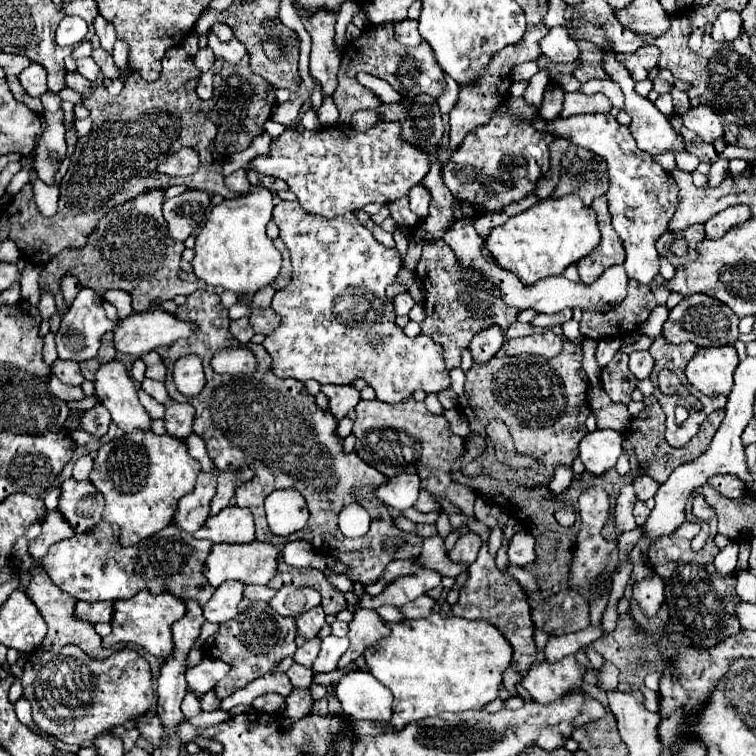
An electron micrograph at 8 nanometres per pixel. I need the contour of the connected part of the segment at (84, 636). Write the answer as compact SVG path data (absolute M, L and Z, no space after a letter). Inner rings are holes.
M32 565L32 567L30 567L30 573L32 573L32 579L30 579L30 583L28 583L28 587L26 587L24 591L28 593L28 597L32 599L32 603L38 607L40 615L44 617L44 621L46 621L46 625L48 625L48 633L46 633L46 637L44 637L44 649L56 651L56 649L62 649L64 645L70 645L70 643L72 643L72 645L78 645L86 655L90 655L90 657L94 657L94 659L106 659L106 657L110 657L114 651L118 651L118 649L124 647L124 643L120 643L120 645L114 645L114 647L110 647L110 649L104 649L104 647L100 645L100 635L94 631L94 625L82 623L82 621L78 621L78 619L74 617L76 599L74 599L72 595L64 593L60 587L56 587L56 585L50 581L50 577L46 575L46 571L44 571L42 567Z

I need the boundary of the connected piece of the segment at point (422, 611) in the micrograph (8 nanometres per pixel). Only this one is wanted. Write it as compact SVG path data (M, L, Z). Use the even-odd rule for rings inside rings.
M420 595L418 599L402 605L402 607L400 607L400 613L402 613L406 619L422 619L422 617L428 617L432 605L434 605L434 599L430 599L428 595Z

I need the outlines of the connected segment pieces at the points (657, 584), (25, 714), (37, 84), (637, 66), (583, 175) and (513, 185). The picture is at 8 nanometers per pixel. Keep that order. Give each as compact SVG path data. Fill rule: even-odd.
M654 573L650 577L644 577L644 581L634 583L634 599L638 601L642 611L648 617L652 617L660 609L660 605L664 601L664 591L662 591L660 577Z
M24 695L16 701L16 715L24 725L28 725L30 729L36 729L36 723L32 721L32 715L30 715L30 701Z
M30 63L22 73L20 73L20 83L24 87L24 91L30 97L40 97L42 93L48 91L46 87L46 69L42 69L42 65Z
M644 45L640 49L636 49L634 53L618 53L616 59L630 71L632 79L634 81L644 81L648 79L648 69L656 67L658 65L658 47L652 47L652 45Z
M572 145L562 155L560 163L560 181L556 185L556 191L552 193L552 199L560 199L564 195L578 195L586 207L590 203L604 195L608 189L608 167L604 165L604 159L584 147Z
M520 97L510 103L504 117L490 119L490 123L478 127L464 139L464 143L452 153L448 165L442 169L444 185L456 199L480 207L484 205L486 211L500 211L502 207L520 201L534 191L536 181L550 167L548 145L554 141L554 135L532 129L530 117L536 113L538 111L526 105ZM514 117L522 117L522 121L516 121Z

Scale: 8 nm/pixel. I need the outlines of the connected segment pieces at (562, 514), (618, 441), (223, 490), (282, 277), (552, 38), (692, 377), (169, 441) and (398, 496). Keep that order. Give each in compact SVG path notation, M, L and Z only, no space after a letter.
M562 507L562 509L558 509L558 511L554 513L554 517L556 517L556 521L558 521L560 525L570 527L570 525L574 525L574 521L576 521L576 511L574 511L574 507Z
M614 429L588 431L580 441L580 459L584 467L594 475L604 475L616 465L622 453L622 433Z
M242 469L240 471L240 475L234 475L234 473L220 473L218 477L216 477L216 495L214 495L214 499L212 499L212 511L210 511L210 515L216 515L216 513L220 513L224 507L228 507L230 503L232 503L232 497L234 497L234 491L236 491L236 487L240 485L240 483L244 483L244 481L248 481L252 477L252 471L248 471L248 469Z
M280 243L280 245L274 245L280 253L282 253L282 269L280 269L280 275L276 277L276 281L274 281L274 289L278 291L278 289L284 289L288 283L290 283L290 253L288 253L288 249L286 249L286 245L284 243Z
M554 27L546 33L546 37L540 41L542 55L556 63L570 63L578 57L578 45L572 41L566 33L566 27Z
M706 347L694 353L684 373L690 385L704 395L728 395L736 365L738 353L734 347Z
M134 431L100 447L94 459L94 469L90 473L90 483L104 495L106 507L102 519L120 527L120 545L136 545L138 541L170 525L180 497L188 495L194 489L198 473L200 463L194 457L190 457L184 441L170 435L154 435L152 431Z
M402 473L400 477L386 479L384 485L376 489L376 497L384 501L386 507L404 511L414 505L420 493L420 477L416 473Z

